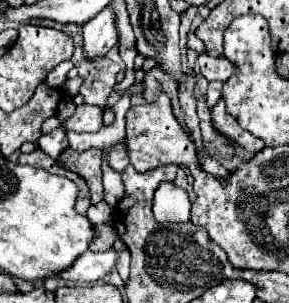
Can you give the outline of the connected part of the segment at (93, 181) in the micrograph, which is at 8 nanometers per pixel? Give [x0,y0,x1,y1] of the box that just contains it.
[58,148,104,205]

